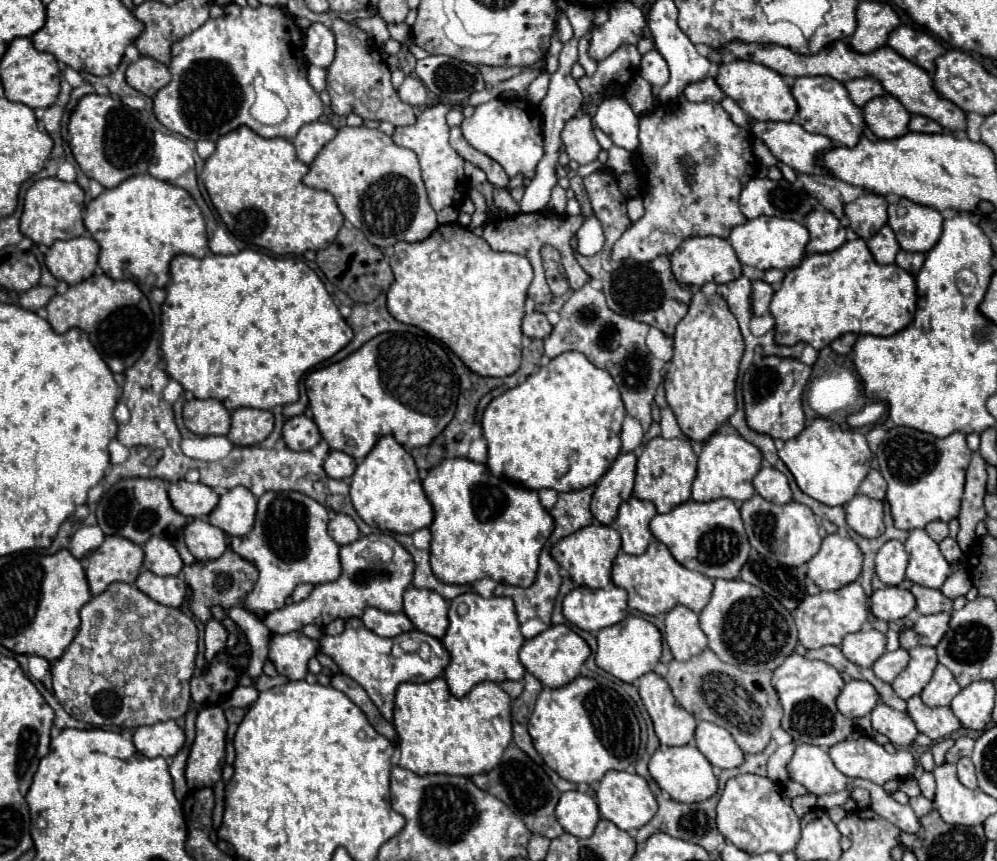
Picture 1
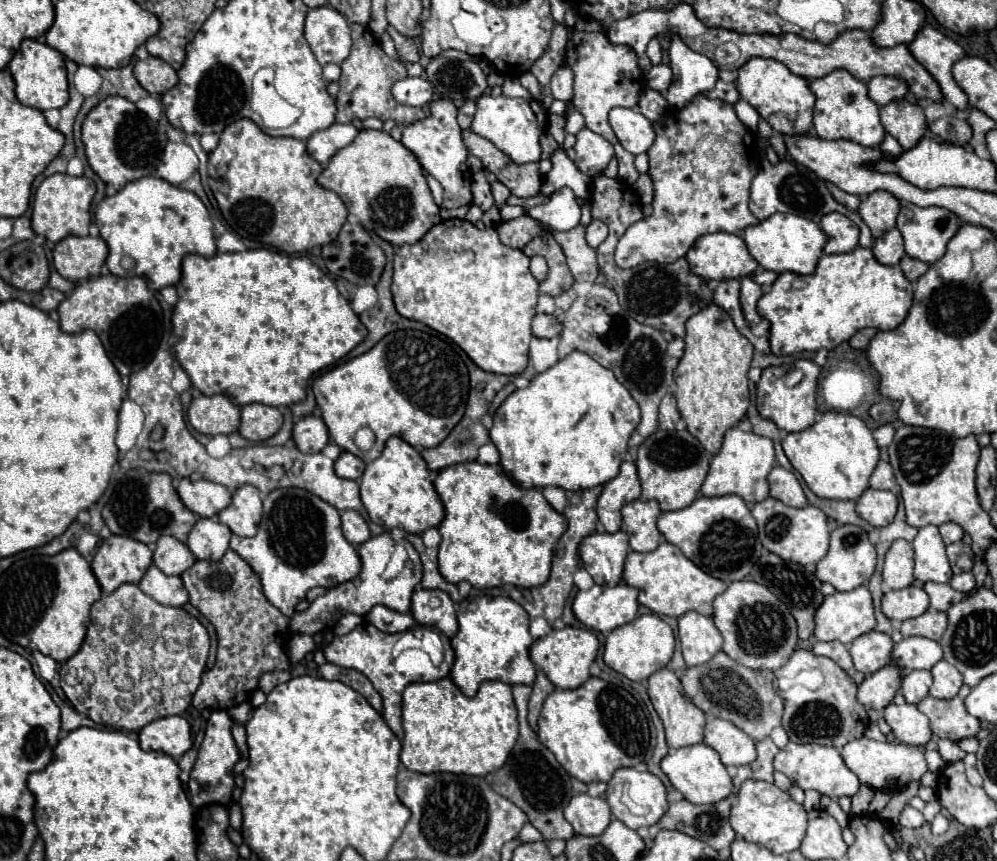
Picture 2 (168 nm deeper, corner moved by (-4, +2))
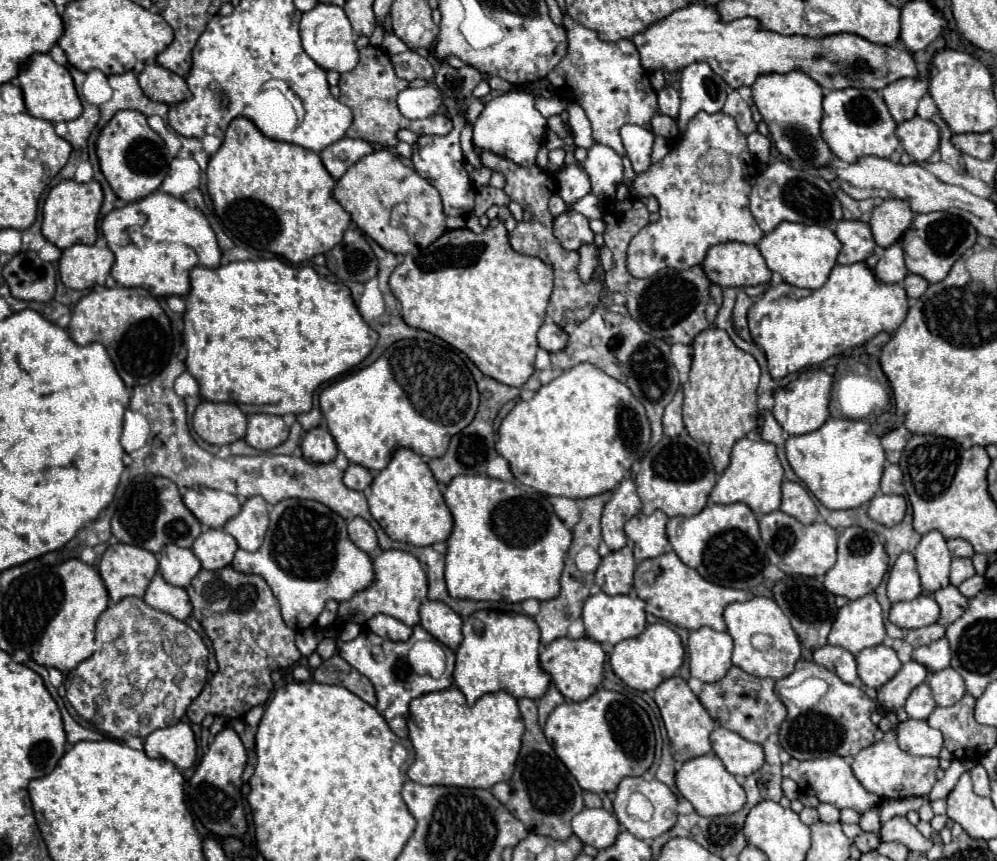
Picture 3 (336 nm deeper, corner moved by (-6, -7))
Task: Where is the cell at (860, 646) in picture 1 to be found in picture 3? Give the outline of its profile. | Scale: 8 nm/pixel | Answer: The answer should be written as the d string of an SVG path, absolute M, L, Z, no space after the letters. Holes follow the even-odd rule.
M876 645L860 651L856 655L856 663L862 683L874 689L880 689L884 683L888 683L902 667L896 651L886 645Z

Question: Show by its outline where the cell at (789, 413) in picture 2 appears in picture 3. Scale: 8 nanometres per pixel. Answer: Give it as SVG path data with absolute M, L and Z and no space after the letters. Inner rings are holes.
M810 369L804 371L798 381L790 383L786 389L774 391L774 417L782 425L788 435L804 435L816 431L828 417L828 405L830 405L830 389L832 389L832 375L828 375L824 369Z

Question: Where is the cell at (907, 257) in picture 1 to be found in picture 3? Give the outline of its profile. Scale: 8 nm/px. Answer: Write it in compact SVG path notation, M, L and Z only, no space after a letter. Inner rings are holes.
M908 275L908 277L904 279L902 287L906 289L906 295L908 295L908 297L918 299L918 297L926 291L928 283L926 283L926 279L922 279L922 277L918 277L918 275Z

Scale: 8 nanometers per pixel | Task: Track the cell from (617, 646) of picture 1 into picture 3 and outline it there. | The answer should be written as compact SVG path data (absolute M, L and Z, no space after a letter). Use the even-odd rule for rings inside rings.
M665 622L648 625L640 637L620 641L610 655L610 665L612 665L614 673L628 687L638 689L638 691L656 689L662 681L674 677L678 673L678 669L682 667L682 663L684 663L684 647L682 647L680 635Z

